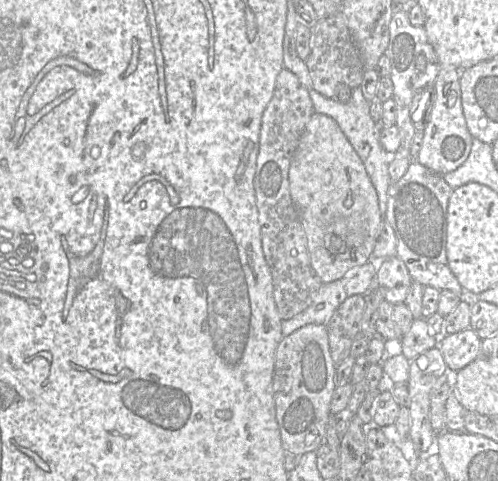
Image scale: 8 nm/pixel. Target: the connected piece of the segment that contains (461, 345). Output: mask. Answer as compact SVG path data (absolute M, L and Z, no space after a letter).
M471 328L437 337L437 348L452 371L459 371L474 361L481 348L482 339Z

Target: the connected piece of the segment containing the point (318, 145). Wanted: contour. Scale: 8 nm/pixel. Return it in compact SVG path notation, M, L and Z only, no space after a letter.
M313 113L293 155L289 184L291 198L306 233L311 266L323 283L338 280L352 268L372 260L381 225L377 192L363 162L330 116Z

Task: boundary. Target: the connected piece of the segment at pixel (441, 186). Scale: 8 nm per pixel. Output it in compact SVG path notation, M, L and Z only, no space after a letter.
M413 159L400 180L389 185L386 219L396 237L396 255L405 264L412 281L423 287L450 290L464 298L466 292L451 272L446 258L447 209L452 190L443 175Z

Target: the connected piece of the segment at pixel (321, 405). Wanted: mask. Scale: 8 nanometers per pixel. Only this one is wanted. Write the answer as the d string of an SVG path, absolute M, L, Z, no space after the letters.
M307 324L280 341L274 366L273 396L285 456L287 453L302 455L316 451L324 443L336 388L336 368L323 324Z

